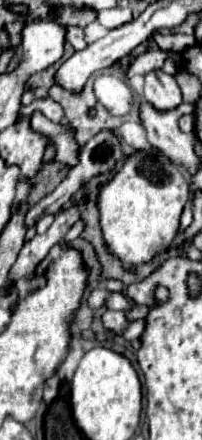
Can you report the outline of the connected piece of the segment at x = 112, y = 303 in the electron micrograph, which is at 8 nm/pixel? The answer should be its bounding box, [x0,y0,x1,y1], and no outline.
[106,293,130,311]

